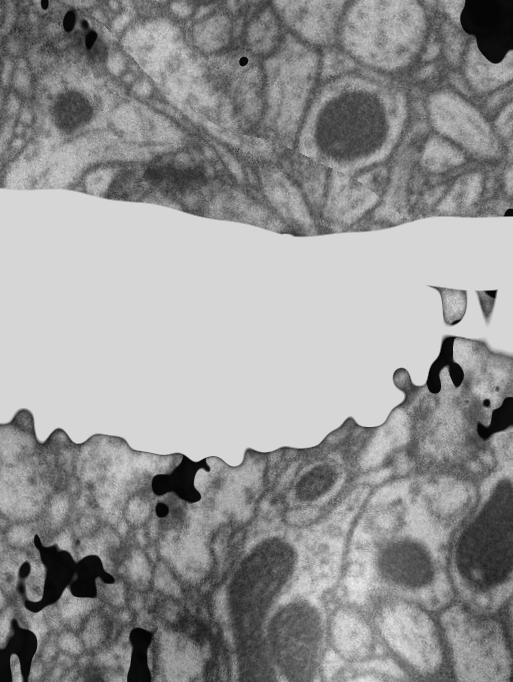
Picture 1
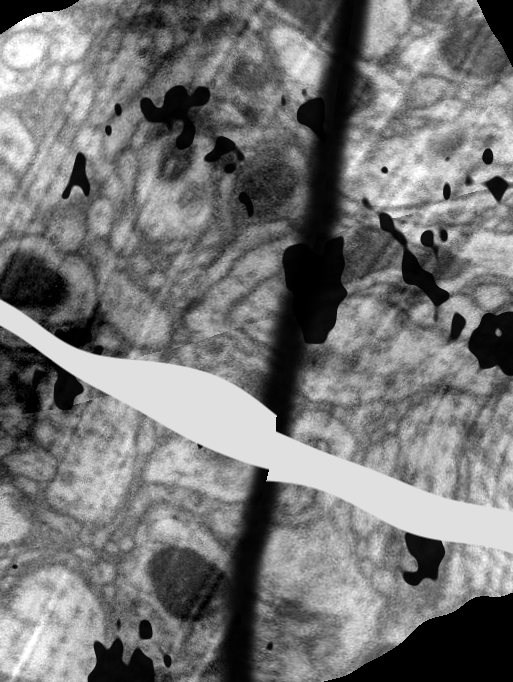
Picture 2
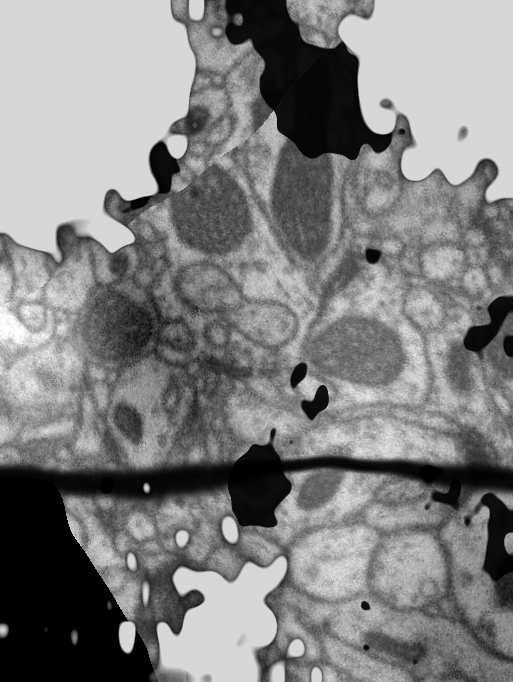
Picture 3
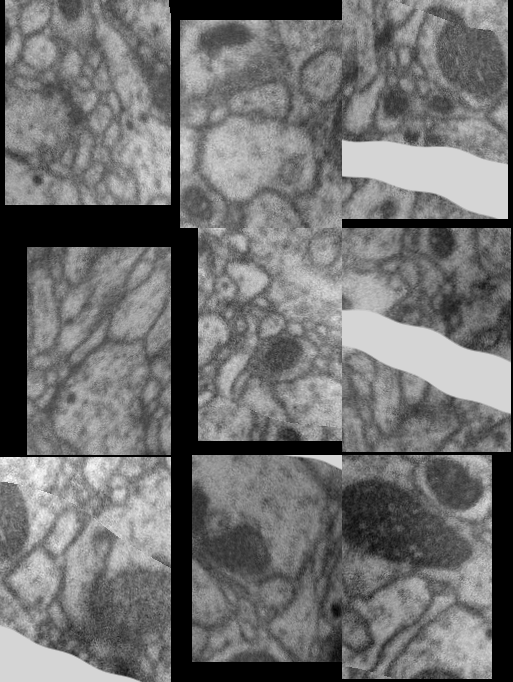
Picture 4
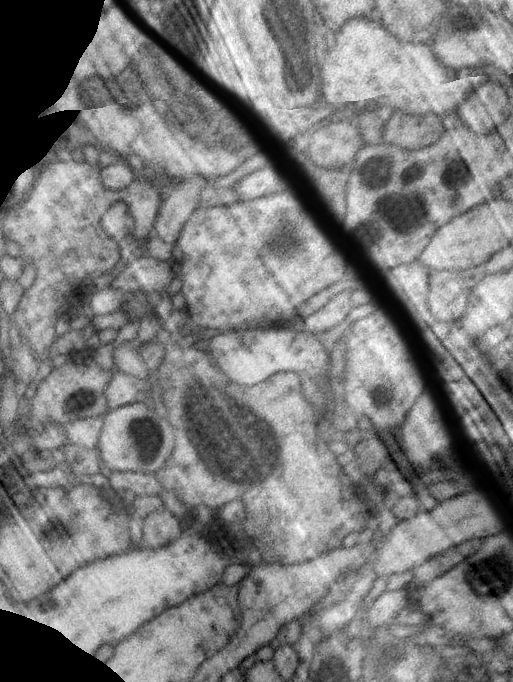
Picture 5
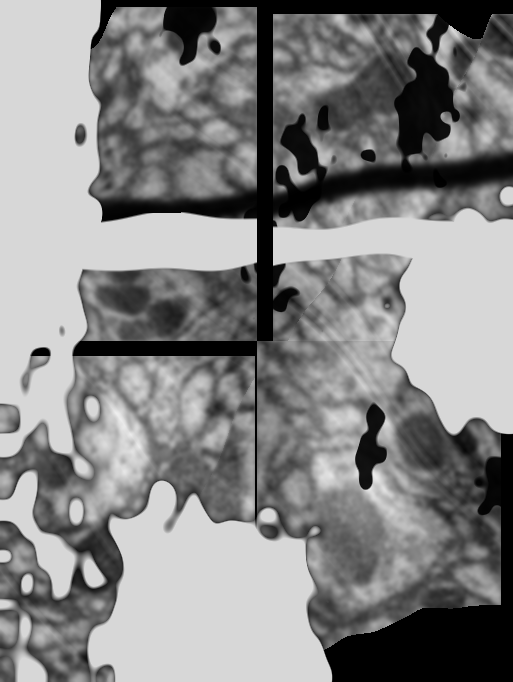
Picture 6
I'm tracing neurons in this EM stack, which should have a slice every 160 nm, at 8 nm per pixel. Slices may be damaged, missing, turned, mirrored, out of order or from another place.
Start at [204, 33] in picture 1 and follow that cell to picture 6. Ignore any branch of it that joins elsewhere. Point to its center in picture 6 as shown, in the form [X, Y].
[134, 383]

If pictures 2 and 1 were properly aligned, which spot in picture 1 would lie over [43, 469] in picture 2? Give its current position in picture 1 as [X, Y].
[195, 34]

